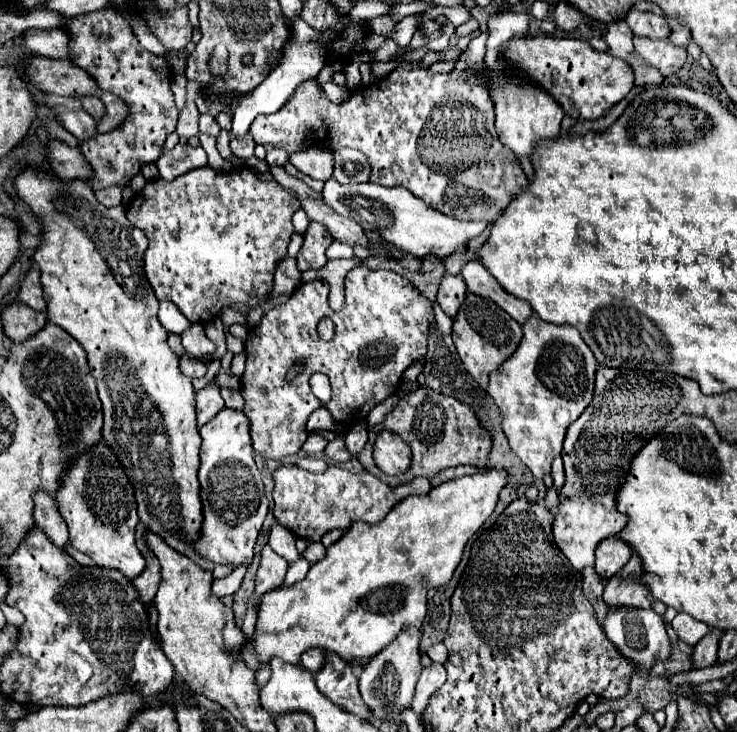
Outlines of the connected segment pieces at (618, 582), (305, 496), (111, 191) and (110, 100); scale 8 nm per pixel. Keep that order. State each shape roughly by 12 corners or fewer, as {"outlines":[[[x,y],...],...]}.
{"outlines":[[[638,555],[608,579],[610,609],[650,609]],[[282,465],[274,517],[320,541],[354,521],[378,523],[426,477],[390,487],[336,465]],[[122,185],[102,189],[96,199],[104,207],[122,203]],[[112,93],[100,95],[106,113],[96,121],[96,131],[118,127],[128,107]]]}

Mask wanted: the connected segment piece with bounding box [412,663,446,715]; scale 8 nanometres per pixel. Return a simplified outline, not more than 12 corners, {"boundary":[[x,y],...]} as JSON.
{"boundary":[[432,663],[420,673],[412,703],[422,715],[428,699],[444,681],[444,665]]}

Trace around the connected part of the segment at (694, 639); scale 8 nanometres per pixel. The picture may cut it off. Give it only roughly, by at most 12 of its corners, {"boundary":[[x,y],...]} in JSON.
{"boundary":[[678,613],[672,621],[676,635],[688,645],[710,631],[706,623]]}

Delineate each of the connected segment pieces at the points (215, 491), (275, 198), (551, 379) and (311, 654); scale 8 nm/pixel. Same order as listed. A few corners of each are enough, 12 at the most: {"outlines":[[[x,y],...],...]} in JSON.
{"outlines":[[[248,419],[200,427],[194,551],[250,565],[268,513]],[[246,167],[148,181],[126,217],[156,299],[252,309],[298,199]],[[532,315],[490,375],[512,451],[550,473],[598,361]],[[308,649],[300,663],[308,671],[318,673],[324,663],[322,649]]]}

